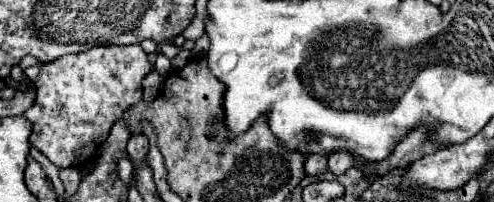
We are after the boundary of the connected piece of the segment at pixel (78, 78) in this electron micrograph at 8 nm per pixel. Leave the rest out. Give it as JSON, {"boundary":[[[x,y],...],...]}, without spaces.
{"boundary":[[[100,45],[92,47],[78,55],[60,57],[52,63],[40,65],[40,73],[34,79],[36,87],[36,103],[32,109],[24,113],[28,121],[32,121],[34,129],[30,135],[30,143],[46,155],[56,167],[84,167],[96,161],[100,153],[100,145],[108,137],[112,125],[122,117],[122,113],[142,101],[142,79],[152,71],[148,55],[140,45]]]}

